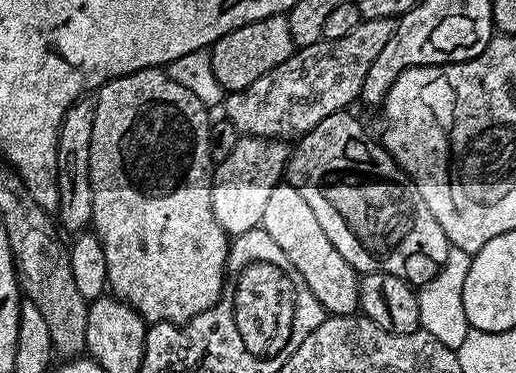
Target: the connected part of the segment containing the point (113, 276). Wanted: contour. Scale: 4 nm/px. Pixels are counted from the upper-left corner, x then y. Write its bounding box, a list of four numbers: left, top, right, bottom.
[90,68,230,325]

